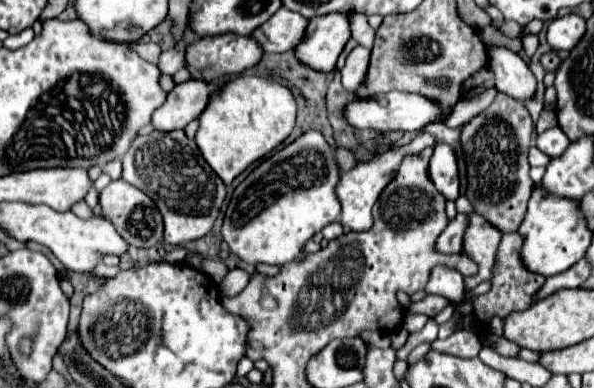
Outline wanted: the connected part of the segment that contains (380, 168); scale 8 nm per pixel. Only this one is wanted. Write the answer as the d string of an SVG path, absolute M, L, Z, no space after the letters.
M420 132L410 144L406 146L396 146L396 148L390 148L388 152L384 154L376 154L374 160L370 162L362 162L358 166L354 166L350 172L344 172L338 180L338 200L342 204L342 214L340 214L340 224L350 230L350 232L362 232L362 230L368 230L372 226L372 206L374 202L378 200L380 192L386 188L386 184L394 178L402 158L406 154L416 154L428 146L434 146L438 140L432 136L432 134L426 134L426 132Z

